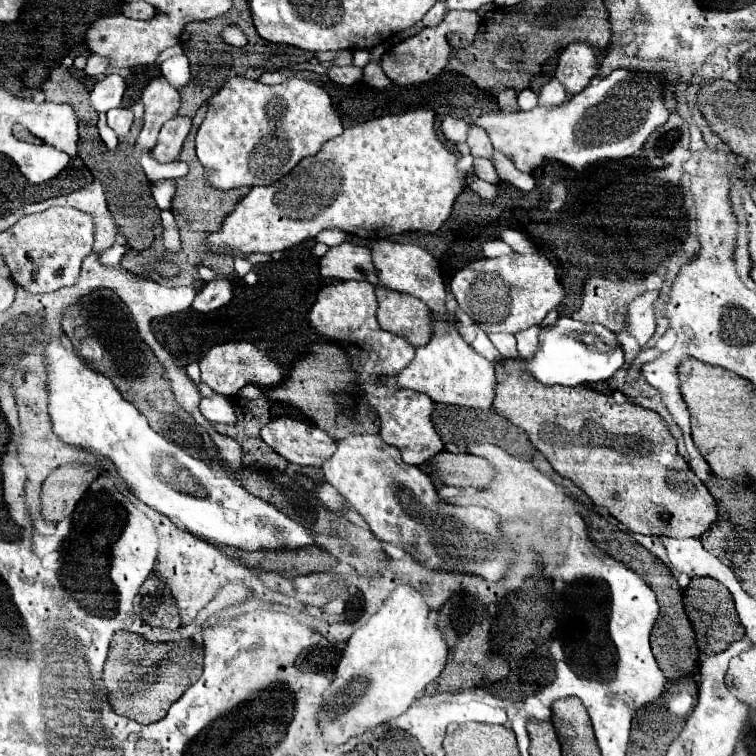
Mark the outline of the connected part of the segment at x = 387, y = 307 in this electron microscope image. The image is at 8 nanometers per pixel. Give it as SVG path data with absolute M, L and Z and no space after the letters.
M376 287L376 299L382 329L408 339L412 347L422 347L430 341L432 323L428 307L420 299L386 287Z

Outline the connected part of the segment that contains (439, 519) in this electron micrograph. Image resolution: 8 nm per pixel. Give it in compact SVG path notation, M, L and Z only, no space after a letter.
M350 435L346 439L338 441L338 449L332 455L330 461L322 465L324 481L330 483L356 511L362 515L362 519L370 525L370 531L376 535L376 539L404 545L408 553L414 555L414 559L422 561L428 569L446 569L446 571L464 571L464 573L476 573L488 581L500 579L512 559L512 551L508 545L500 539L498 531L498 515L484 507L456 507L446 505L438 495L434 485L430 483L428 475L420 471L416 465L406 465L400 459L400 453L396 447L386 445L380 435Z

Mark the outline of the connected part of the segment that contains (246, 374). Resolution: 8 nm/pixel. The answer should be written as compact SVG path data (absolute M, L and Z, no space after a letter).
M240 341L240 343L224 343L218 347L212 347L202 359L200 359L200 369L202 369L202 383L206 383L210 389L224 397L236 395L244 385L260 385L260 387L270 387L278 385L284 379L284 367L276 363L266 349L260 349L252 341Z

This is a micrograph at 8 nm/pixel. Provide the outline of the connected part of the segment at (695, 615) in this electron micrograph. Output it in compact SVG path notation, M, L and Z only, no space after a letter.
M694 577L690 581L690 585L684 589L684 609L686 609L686 615L694 627L694 633L696 633L696 645L702 653L706 653L706 655L720 653L730 643L742 639L738 613L734 609L734 599L722 583L716 583L716 579Z

